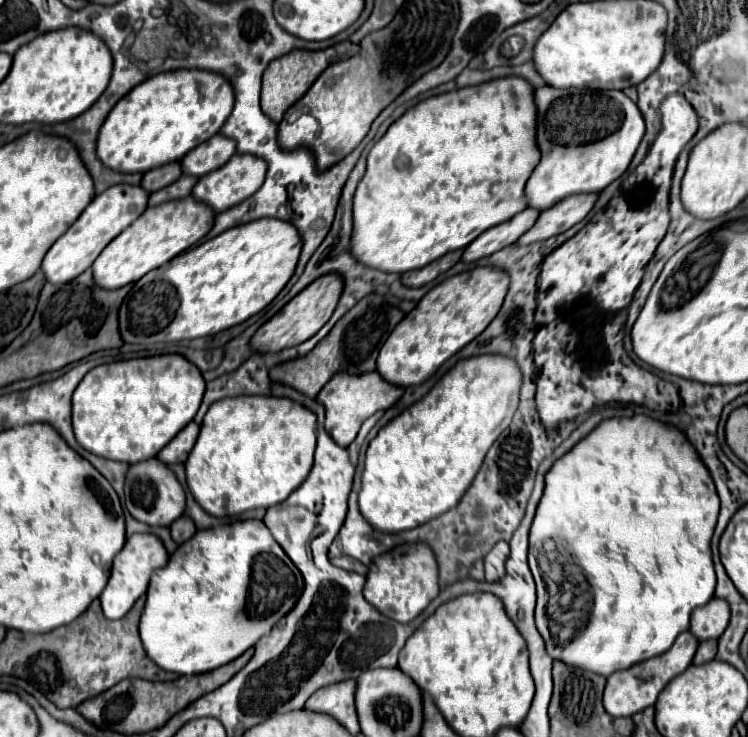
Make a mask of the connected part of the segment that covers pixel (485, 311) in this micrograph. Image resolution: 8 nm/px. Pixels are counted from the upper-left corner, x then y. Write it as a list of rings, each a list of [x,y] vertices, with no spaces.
[[[476,266],[470,272],[442,280],[392,330],[380,350],[378,372],[398,386],[412,386],[428,380],[442,362],[486,330],[488,322],[498,314],[506,292],[508,272],[496,270],[494,266]]]

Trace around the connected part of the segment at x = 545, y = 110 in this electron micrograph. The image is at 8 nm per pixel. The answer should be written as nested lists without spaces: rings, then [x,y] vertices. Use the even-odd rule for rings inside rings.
[[[542,86],[534,92],[538,106],[538,146],[542,160],[526,182],[526,200],[530,208],[546,210],[562,198],[578,192],[602,192],[610,182],[620,178],[628,168],[642,136],[644,118],[638,106],[620,90],[582,90],[582,88],[552,88]]]

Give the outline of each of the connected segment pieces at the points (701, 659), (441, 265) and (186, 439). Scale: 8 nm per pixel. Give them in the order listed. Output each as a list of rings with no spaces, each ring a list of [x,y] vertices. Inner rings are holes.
[[[704,640],[704,642],[700,642],[698,652],[696,652],[696,656],[694,656],[694,664],[704,664],[704,662],[708,662],[708,660],[714,660],[714,656],[716,656],[716,646],[718,646],[716,640]]]
[[[454,250],[454,252],[448,252],[444,254],[442,258],[426,264],[424,268],[418,268],[418,270],[410,270],[410,272],[404,272],[402,274],[402,284],[404,286],[410,286],[410,288],[418,288],[418,286],[424,286],[428,282],[432,282],[438,274],[450,270],[458,260],[462,258],[462,250]]]
[[[190,422],[184,430],[180,430],[180,434],[176,434],[176,438],[172,438],[172,442],[168,442],[168,446],[164,446],[164,450],[160,450],[158,458],[166,464],[178,464],[178,462],[186,462],[190,450],[196,444],[200,426],[196,422]]]

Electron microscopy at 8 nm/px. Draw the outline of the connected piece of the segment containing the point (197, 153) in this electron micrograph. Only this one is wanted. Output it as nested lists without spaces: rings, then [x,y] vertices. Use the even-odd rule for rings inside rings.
[[[216,134],[208,142],[202,142],[200,146],[196,146],[196,150],[190,150],[180,160],[182,172],[190,176],[204,176],[224,166],[234,152],[236,152],[236,142],[232,138]]]

